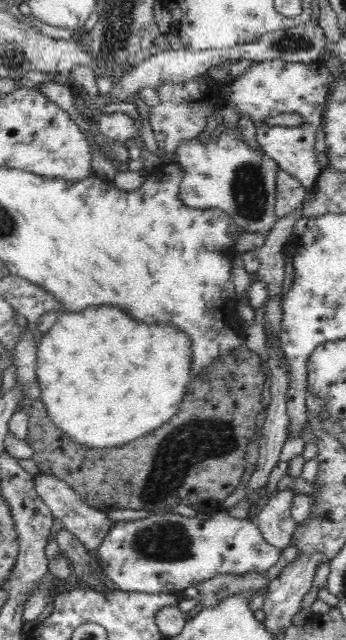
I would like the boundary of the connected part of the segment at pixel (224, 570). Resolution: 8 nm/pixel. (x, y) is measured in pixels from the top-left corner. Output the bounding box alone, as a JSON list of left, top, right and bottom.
[99,510,282,594]

